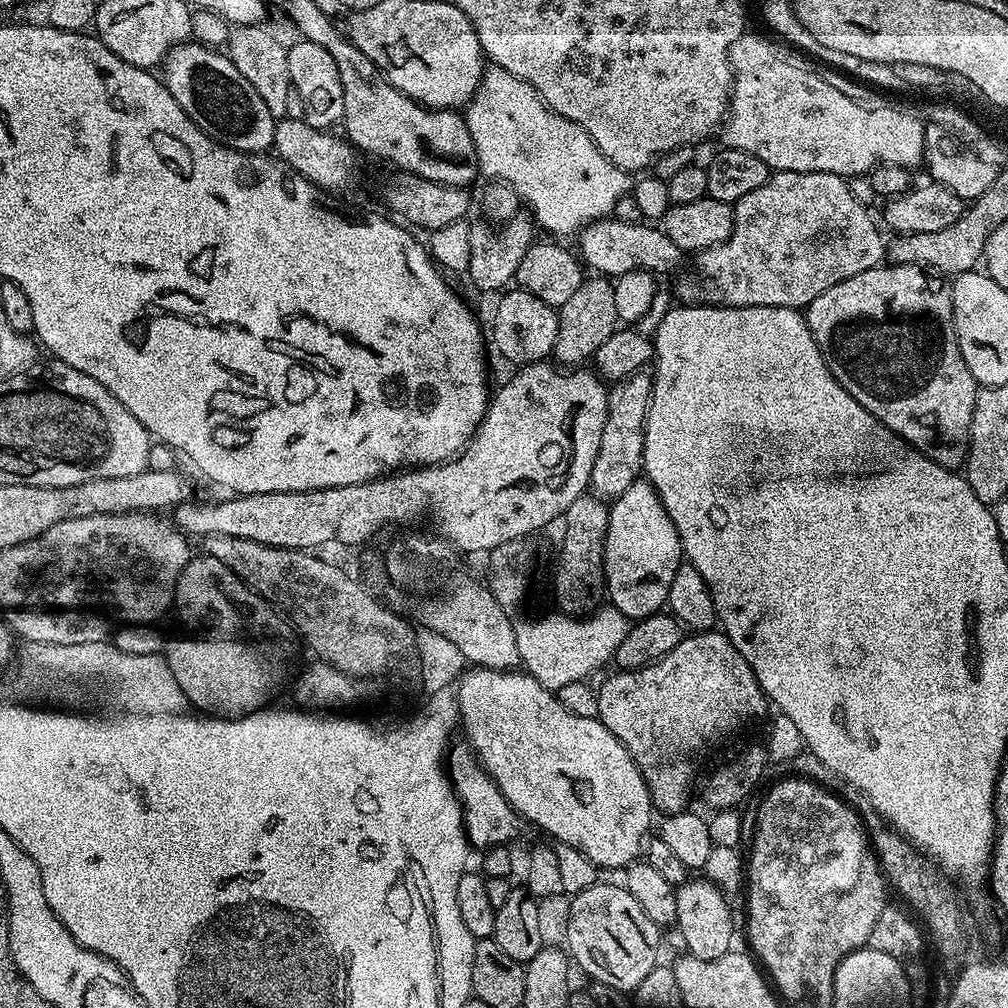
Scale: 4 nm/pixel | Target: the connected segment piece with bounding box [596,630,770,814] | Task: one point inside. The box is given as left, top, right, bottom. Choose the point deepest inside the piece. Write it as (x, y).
(666, 713)

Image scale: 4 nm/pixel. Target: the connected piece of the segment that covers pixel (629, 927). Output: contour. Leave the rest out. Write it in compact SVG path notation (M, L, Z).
M598 882L571 897L566 948L575 967L577 964L589 976L589 981L632 994L642 978L658 966L662 928L646 918L646 910L634 902L627 888L616 884Z

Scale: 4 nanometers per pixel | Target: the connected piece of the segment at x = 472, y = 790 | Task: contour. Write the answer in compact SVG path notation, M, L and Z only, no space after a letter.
M467 743L451 745L446 756L446 772L464 809L464 835L473 849L491 850L507 845L508 839L519 830L522 820L513 812L510 802L498 790L491 776L480 767L473 749Z

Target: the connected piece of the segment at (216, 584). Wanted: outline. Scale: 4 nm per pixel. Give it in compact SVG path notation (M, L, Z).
M207 554L193 555L176 583L174 604L177 609L180 607L184 636L164 640L156 626L129 624L115 633L114 643L118 650L126 654L159 656L162 653L174 678L178 678L178 686L182 686L182 694L186 694L197 710L222 720L237 720L239 716L261 711L271 701L268 699L287 682L288 675L290 680L298 645L291 623L253 588L239 580L225 564L218 562L218 558Z

